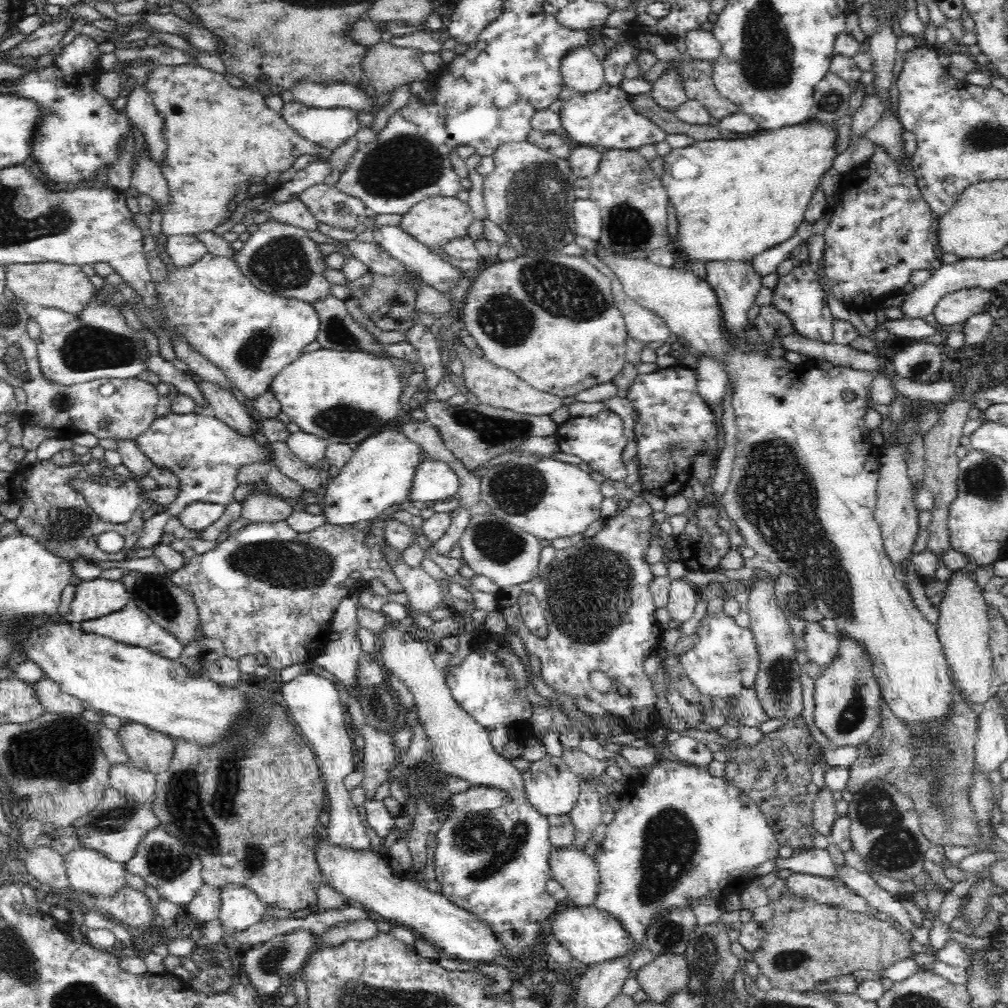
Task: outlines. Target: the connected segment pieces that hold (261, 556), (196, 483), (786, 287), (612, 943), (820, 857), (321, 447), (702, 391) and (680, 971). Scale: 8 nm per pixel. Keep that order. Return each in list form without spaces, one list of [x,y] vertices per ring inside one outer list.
[[[286,520],[275,522],[274,524],[268,523],[256,523],[250,524],[250,526],[246,526],[242,528],[223,542],[217,543],[216,547],[212,550],[203,553],[203,554],[195,554],[190,558],[190,561],[184,563],[182,567],[178,568],[171,573],[169,573],[172,582],[178,585],[178,588],[184,589],[186,593],[190,593],[191,600],[194,600],[195,608],[198,609],[198,615],[200,615],[201,622],[201,634],[205,638],[216,638],[223,642],[225,646],[225,654],[226,656],[232,659],[239,659],[240,657],[246,654],[264,654],[266,656],[266,660],[268,660],[267,666],[268,668],[276,670],[282,670],[282,668],[286,668],[286,666],[290,666],[291,664],[300,664],[300,662],[308,662],[308,660],[312,660],[312,658],[316,658],[318,654],[320,654],[320,650],[322,650],[322,646],[329,641],[329,637],[332,630],[333,622],[330,620],[332,616],[335,615],[335,610],[337,609],[338,604],[344,597],[348,597],[350,592],[352,592],[352,584],[356,584],[356,580],[352,580],[350,578],[350,574],[352,572],[360,572],[360,582],[366,582],[368,584],[368,580],[372,580],[372,578],[380,578],[383,584],[385,584],[391,592],[402,592],[403,586],[399,580],[396,580],[396,576],[394,574],[390,574],[390,576],[380,576],[380,572],[384,570],[382,566],[380,566],[380,562],[384,564],[384,550],[380,550],[380,548],[374,548],[374,550],[368,550],[366,546],[364,546],[364,533],[358,532],[358,530],[354,530],[353,527],[342,527],[342,526],[332,526],[324,524],[324,526],[320,526],[312,532],[296,532],[296,530],[292,530],[290,524]]]
[[[170,412],[164,416],[155,417],[149,429],[135,438],[136,444],[154,463],[154,466],[171,470],[181,482],[181,487],[178,489],[177,497],[165,511],[156,513],[144,521],[144,530],[130,550],[136,552],[140,548],[153,548],[160,543],[170,516],[177,516],[193,502],[224,506],[236,502],[234,490],[240,486],[236,479],[240,466],[272,461],[272,447],[270,444],[258,443],[257,438],[256,436],[250,438],[241,436],[211,413],[178,414]]]
[[[808,262],[794,268],[786,276],[780,276],[778,285],[774,288],[771,304],[792,321],[792,327],[796,329],[798,335],[812,340],[833,342],[835,319],[828,306],[826,292],[822,291],[820,278]]]
[[[594,905],[569,907],[560,912],[555,912],[551,916],[550,931],[555,940],[561,942],[562,946],[570,951],[572,958],[576,958],[578,962],[584,962],[587,965],[602,962],[604,959],[615,958],[616,955],[622,955],[631,945],[618,919]]]
[[[814,847],[800,851],[797,855],[793,854],[790,858],[780,858],[778,855],[774,862],[776,869],[788,869],[792,873],[827,876],[841,880],[837,866],[826,849]]]
[[[304,431],[290,433],[286,440],[289,449],[312,469],[326,469],[326,446],[329,441],[315,434]]]
[[[702,357],[699,358],[695,370],[697,371],[698,395],[710,403],[710,406],[716,408],[726,395],[727,378],[725,368],[722,364],[717,364],[715,360]]]
[[[666,953],[654,959],[637,971],[640,988],[647,994],[647,1000],[665,1004],[674,993],[681,992],[689,984],[689,969],[684,954]]]

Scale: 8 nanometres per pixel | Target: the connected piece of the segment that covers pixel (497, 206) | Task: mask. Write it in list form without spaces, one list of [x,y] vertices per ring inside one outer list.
[[[506,142],[493,154],[494,170],[483,180],[483,198],[487,210],[487,218],[498,224],[509,236],[506,246],[515,248],[518,256],[535,255],[554,252],[576,242],[576,233],[572,233],[566,214],[566,200],[571,196],[572,179],[575,177],[567,159],[556,158],[547,150],[531,142]]]

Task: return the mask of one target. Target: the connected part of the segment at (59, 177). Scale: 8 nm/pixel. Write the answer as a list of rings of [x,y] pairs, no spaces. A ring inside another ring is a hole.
[[[79,33],[61,50],[60,57],[40,72],[18,77],[16,97],[38,104],[39,120],[35,126],[30,156],[40,166],[39,174],[51,186],[76,188],[74,184],[90,182],[98,168],[112,164],[118,158],[118,142],[132,132],[130,118],[124,110],[110,106],[102,94],[94,90],[96,58],[100,56],[96,41]]]

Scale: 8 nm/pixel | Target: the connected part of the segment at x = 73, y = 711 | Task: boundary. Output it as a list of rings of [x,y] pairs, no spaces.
[[[43,676],[36,685],[43,709],[45,712],[53,713],[55,717],[61,714],[78,715],[88,707],[79,698],[66,694],[58,684],[46,676]]]

